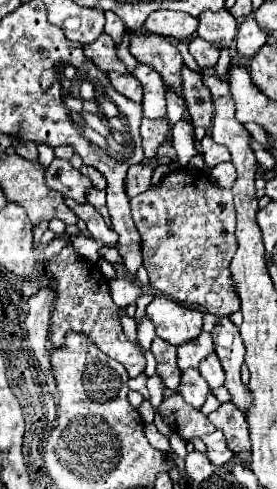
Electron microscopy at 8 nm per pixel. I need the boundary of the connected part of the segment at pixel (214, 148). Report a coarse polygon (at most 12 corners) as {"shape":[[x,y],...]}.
{"shape":[[211,136],[200,143],[204,151],[205,173],[219,163],[231,160],[225,146]]}

